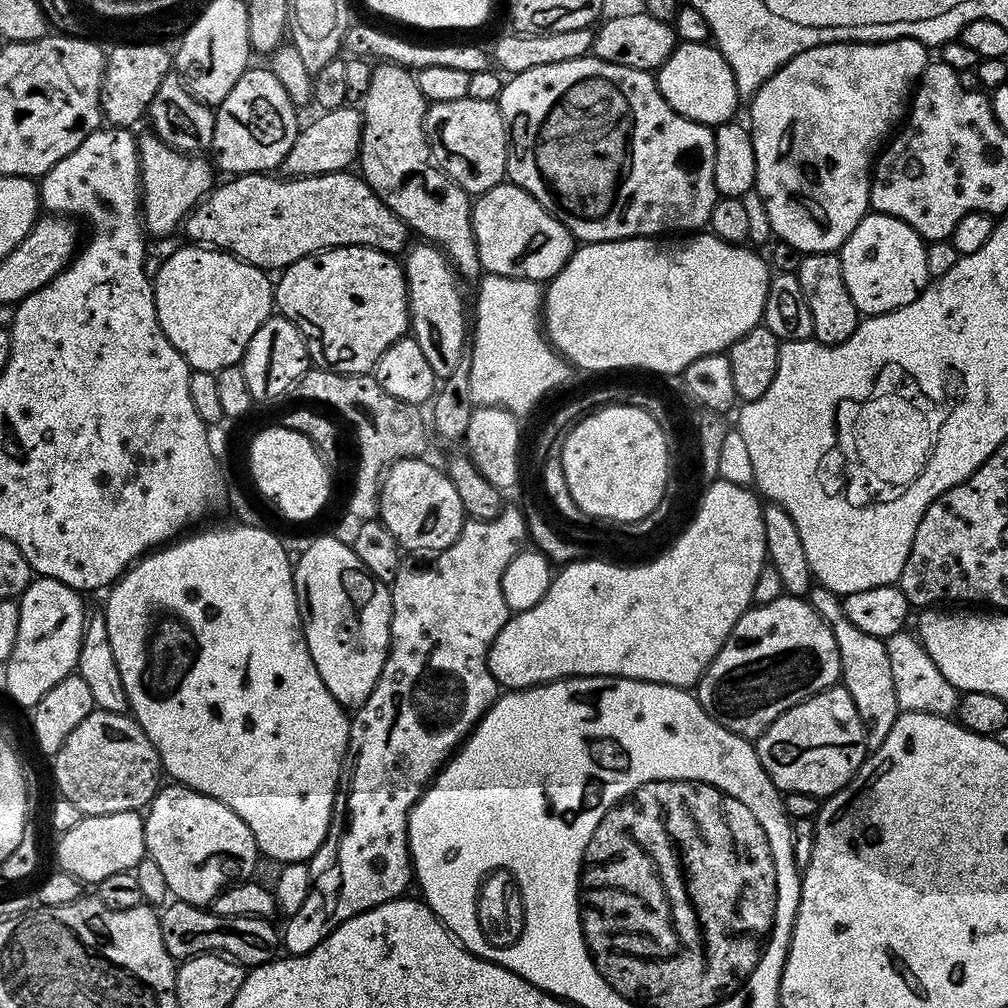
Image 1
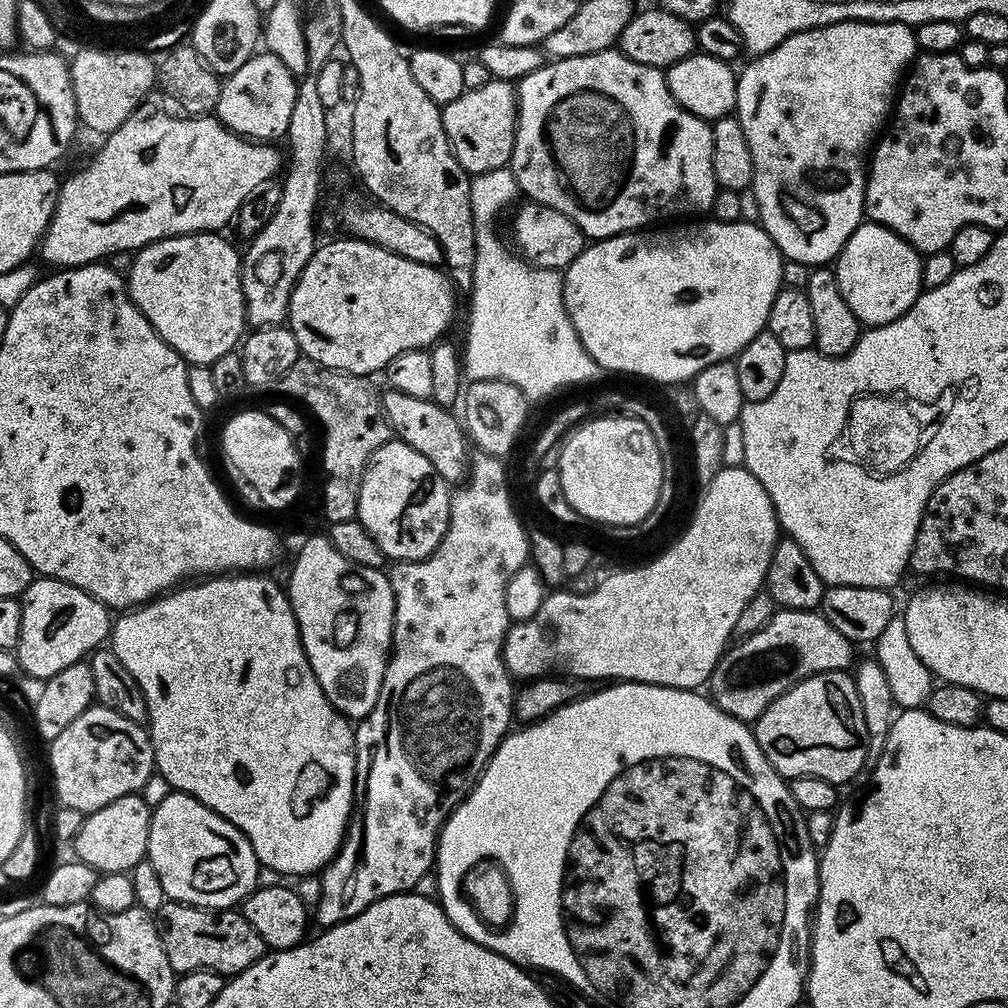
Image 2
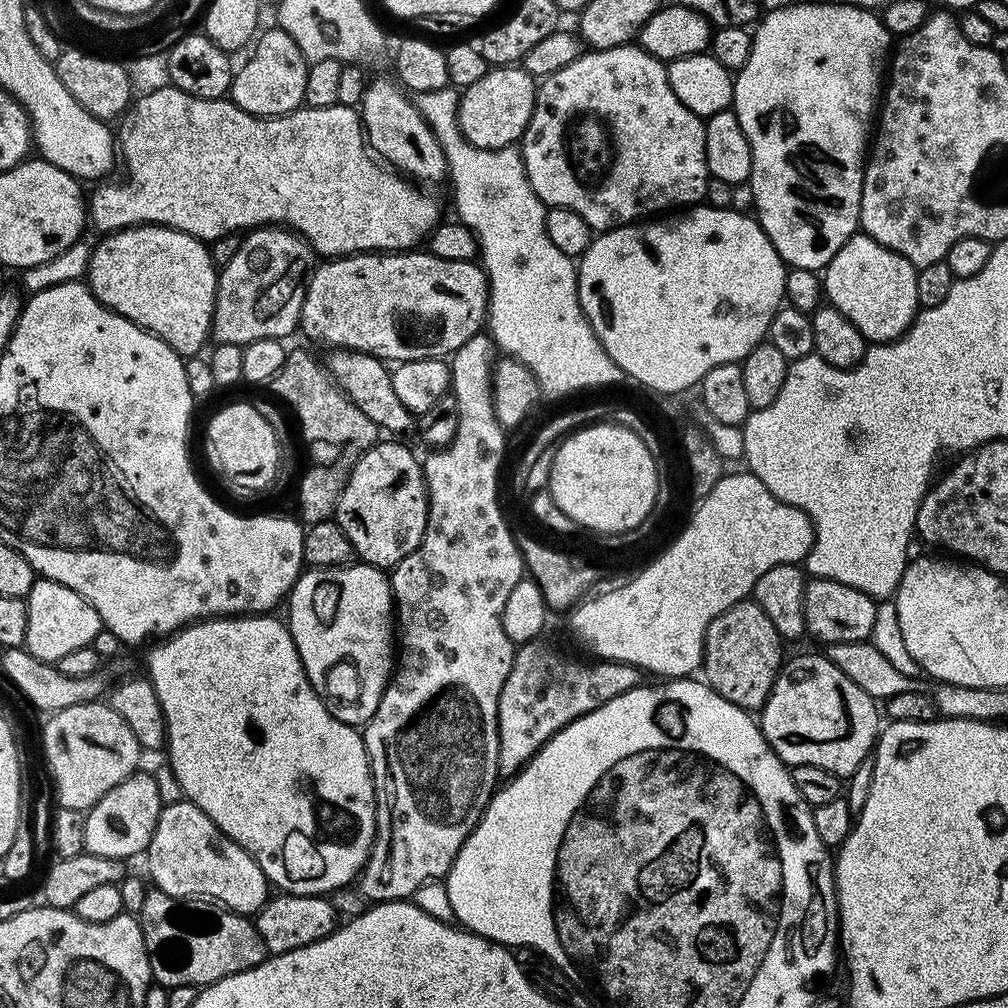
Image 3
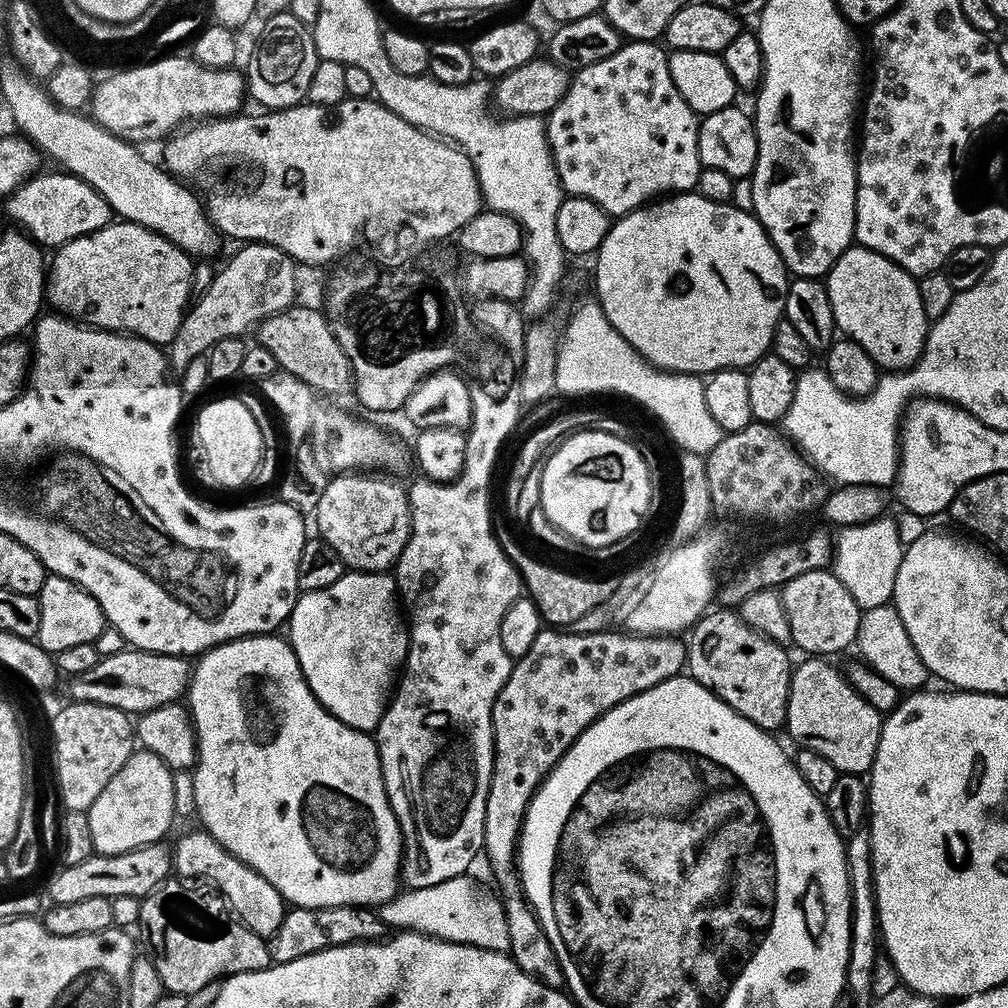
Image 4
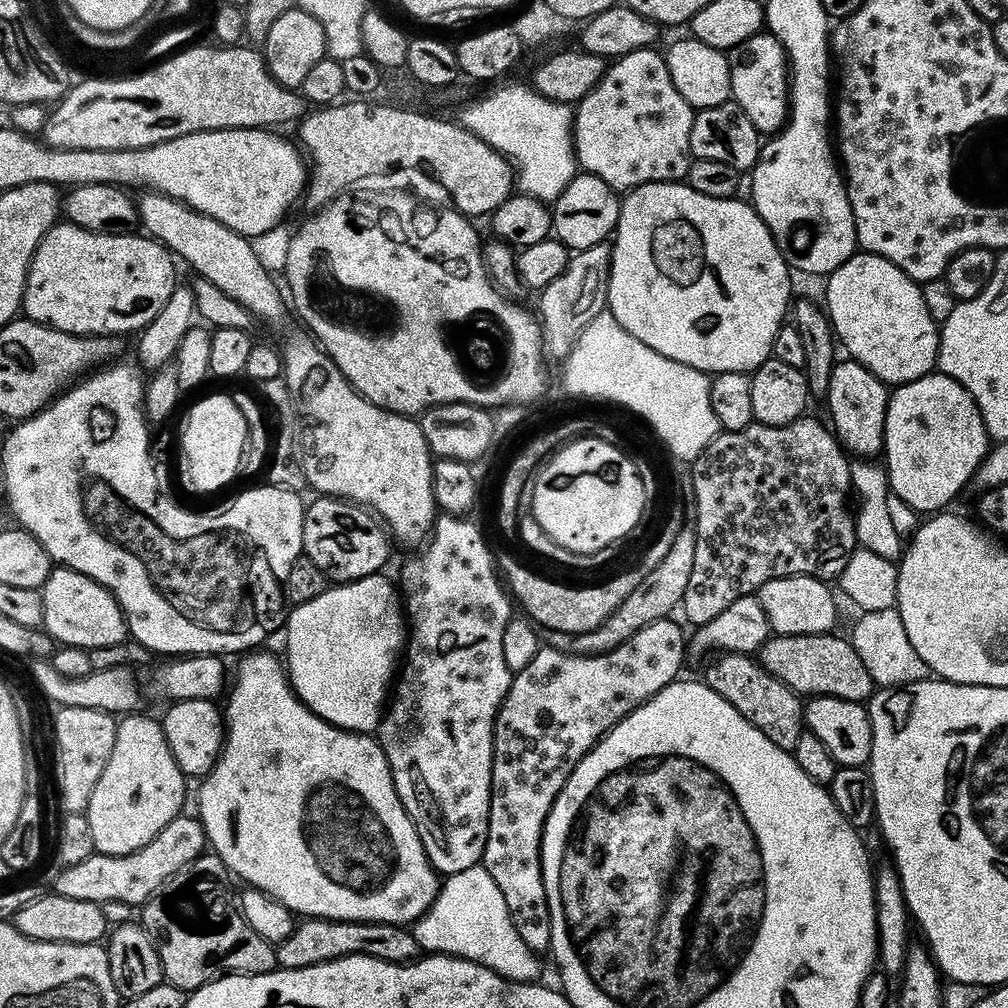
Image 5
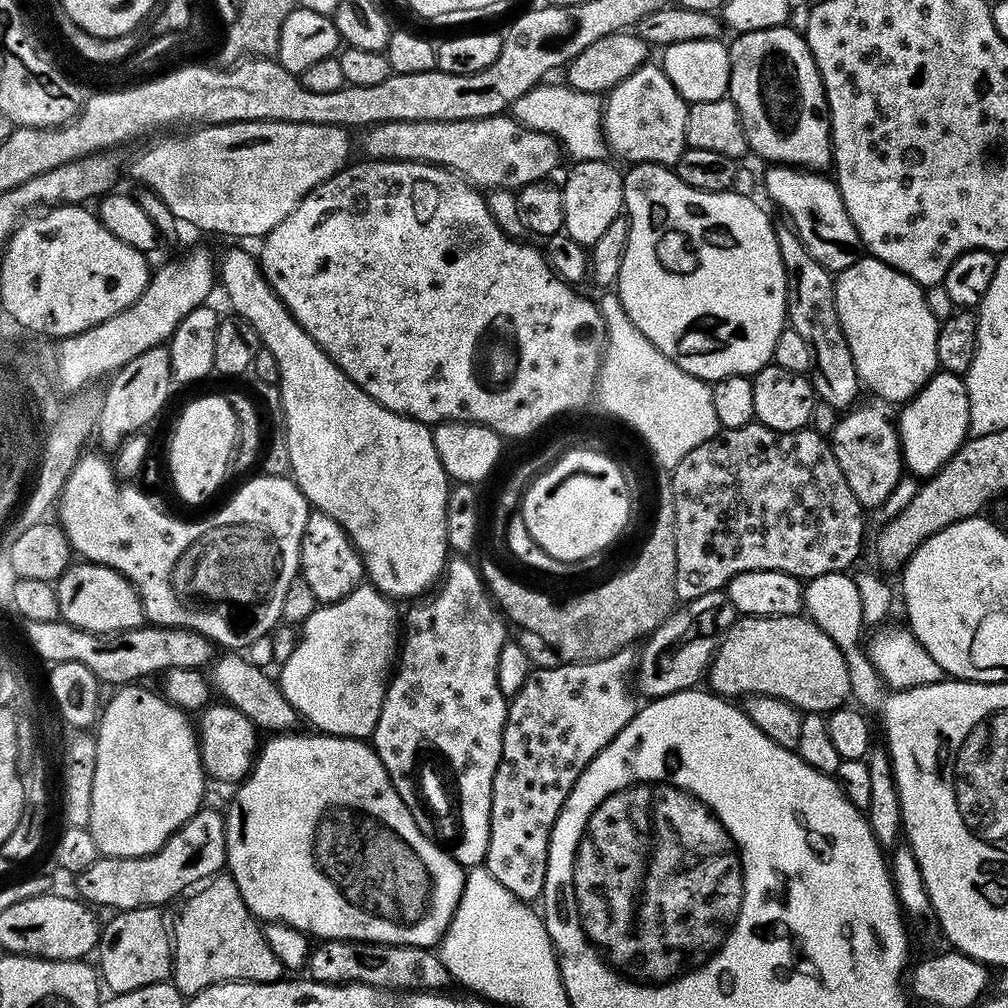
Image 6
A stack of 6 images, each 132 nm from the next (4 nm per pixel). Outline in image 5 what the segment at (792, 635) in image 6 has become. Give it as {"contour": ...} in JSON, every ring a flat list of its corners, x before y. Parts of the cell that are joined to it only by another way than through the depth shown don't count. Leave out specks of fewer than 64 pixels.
{"contour":[[798,634,797,636,769,636,758,653,758,659,767,672,774,674,790,690,794,690,801,698,814,696,833,696,849,700,855,704,864,704,872,697,874,685,870,678,870,670,858,658,858,650,854,650,851,639,844,640,837,634]]}

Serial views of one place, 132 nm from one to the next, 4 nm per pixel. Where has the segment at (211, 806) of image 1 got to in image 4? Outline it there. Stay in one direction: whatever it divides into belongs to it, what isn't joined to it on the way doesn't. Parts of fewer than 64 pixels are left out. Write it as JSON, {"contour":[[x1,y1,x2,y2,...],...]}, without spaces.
{"contour":[[197,830,188,832,172,848,172,862,177,877,201,876,215,891,227,900,229,906,236,911,238,918,254,934,265,938,274,934,281,925,286,911,286,901,262,874,255,872,249,864,243,864,234,854,230,854,210,833]]}

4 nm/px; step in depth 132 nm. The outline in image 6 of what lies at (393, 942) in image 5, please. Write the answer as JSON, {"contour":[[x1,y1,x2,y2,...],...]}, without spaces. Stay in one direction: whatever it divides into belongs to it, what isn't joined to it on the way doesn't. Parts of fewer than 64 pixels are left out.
{"contour":[[320,940,309,951,306,965,307,979,319,984,370,984,375,988,389,990,444,990,453,978,446,970,439,951,422,946,402,946,401,944,383,944,365,940]]}

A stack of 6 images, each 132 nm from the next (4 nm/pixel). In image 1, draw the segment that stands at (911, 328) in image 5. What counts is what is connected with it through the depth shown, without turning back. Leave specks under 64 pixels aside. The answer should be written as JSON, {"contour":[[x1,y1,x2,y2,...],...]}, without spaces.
{"contour":[[872,212,858,222,856,229,841,248,838,255,842,262,842,278,846,278,846,290,850,290,850,298,854,298,854,306,865,317,886,314,890,310,898,310,906,306,906,302,914,302,922,289,927,288,930,277,926,270,926,241,918,235,906,222,881,212]]}

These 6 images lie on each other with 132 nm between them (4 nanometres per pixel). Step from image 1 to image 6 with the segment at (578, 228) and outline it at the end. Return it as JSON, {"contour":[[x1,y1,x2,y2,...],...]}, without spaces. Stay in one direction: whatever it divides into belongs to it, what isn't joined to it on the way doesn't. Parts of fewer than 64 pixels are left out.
{"contour":[[659,63,642,65,630,78,622,78,602,104,604,138,613,153,633,164,674,166,686,147,686,114,689,103,678,94,674,82]]}

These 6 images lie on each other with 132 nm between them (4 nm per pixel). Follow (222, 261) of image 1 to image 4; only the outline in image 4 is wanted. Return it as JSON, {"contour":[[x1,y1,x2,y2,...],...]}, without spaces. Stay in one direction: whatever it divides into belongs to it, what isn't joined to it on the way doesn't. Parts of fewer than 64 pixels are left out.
{"contour":[[113,222,102,230,66,242,55,249,53,256,56,257,51,257,46,272,46,300,56,307,53,309,57,313,93,328,140,336,161,346,171,344,174,334,178,334,178,326,190,307,194,260,165,236,137,224]]}

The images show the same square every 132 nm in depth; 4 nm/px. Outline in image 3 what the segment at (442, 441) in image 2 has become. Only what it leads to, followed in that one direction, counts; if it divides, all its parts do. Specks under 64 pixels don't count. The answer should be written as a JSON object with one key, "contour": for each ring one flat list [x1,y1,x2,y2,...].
{"contour":[[333,348,327,354,329,356,328,360,326,359,326,367,332,381,351,398,354,406,358,406,358,410,362,410,362,414,366,414,366,418,370,418,370,422,376,424,377,429,408,432,412,428,413,431,414,413,406,410,406,406,402,406,401,399,394,391,389,365,385,361,365,352,352,352,348,348]]}

